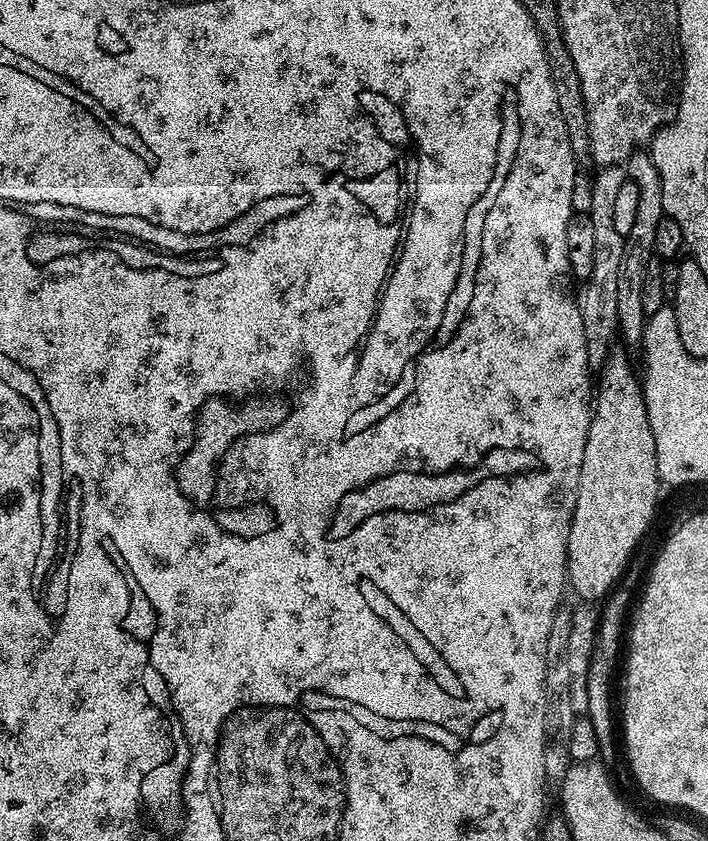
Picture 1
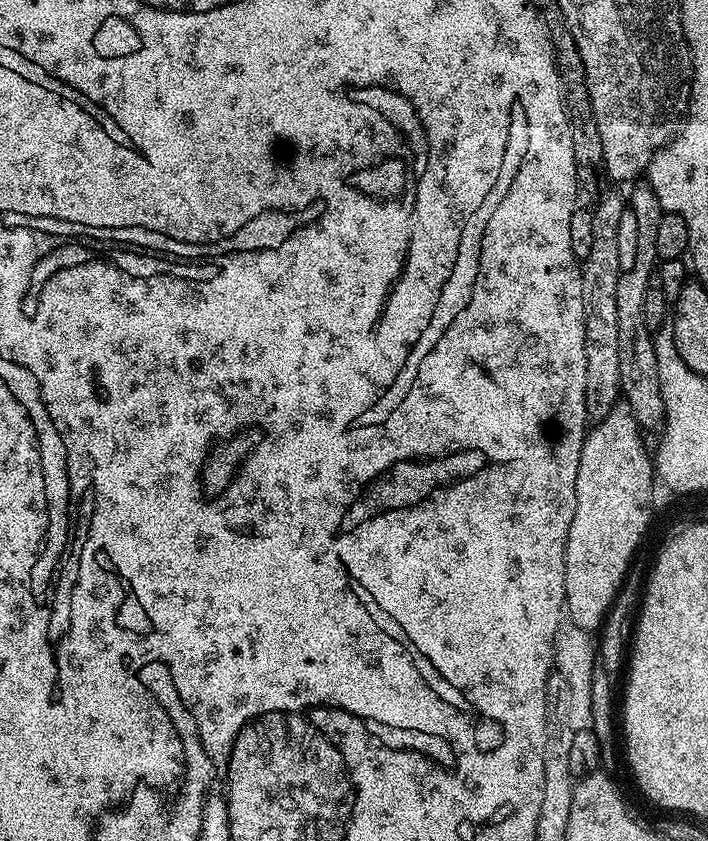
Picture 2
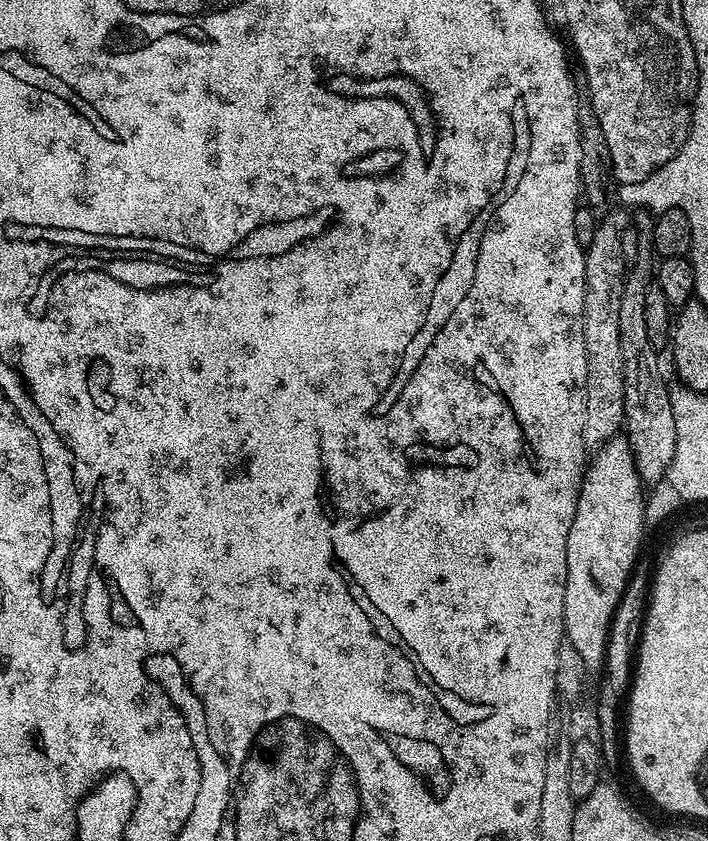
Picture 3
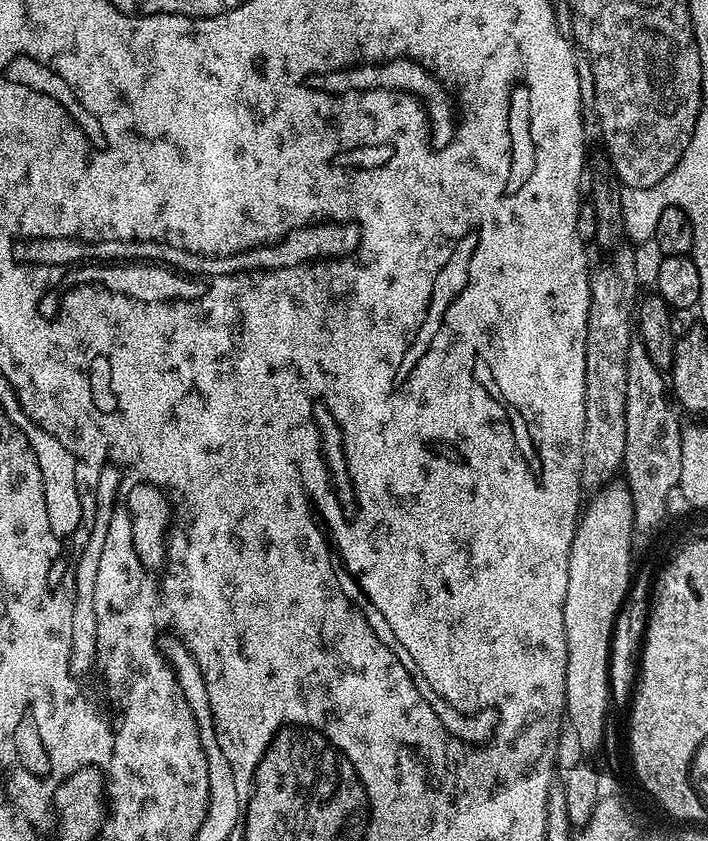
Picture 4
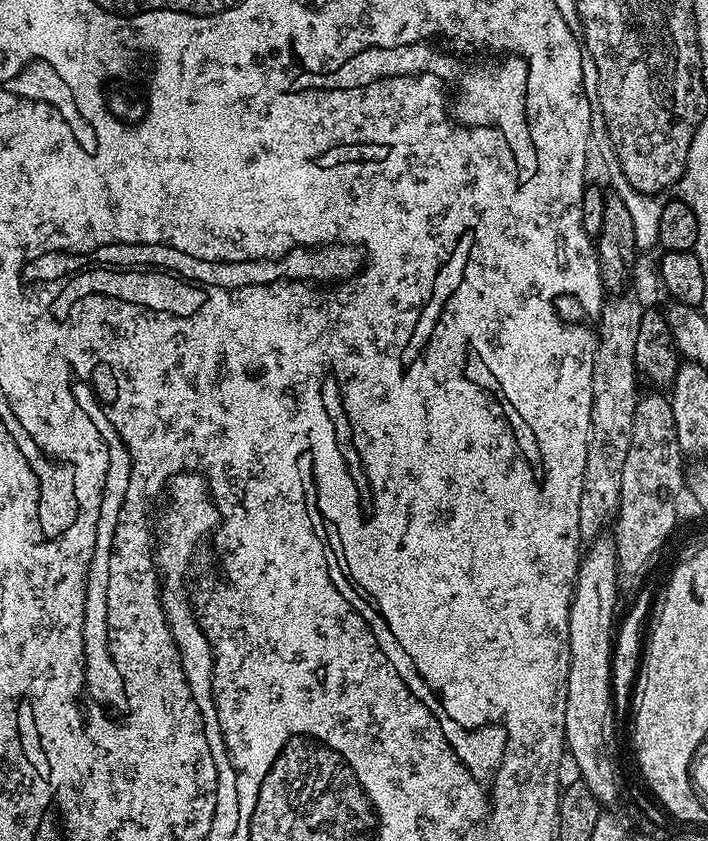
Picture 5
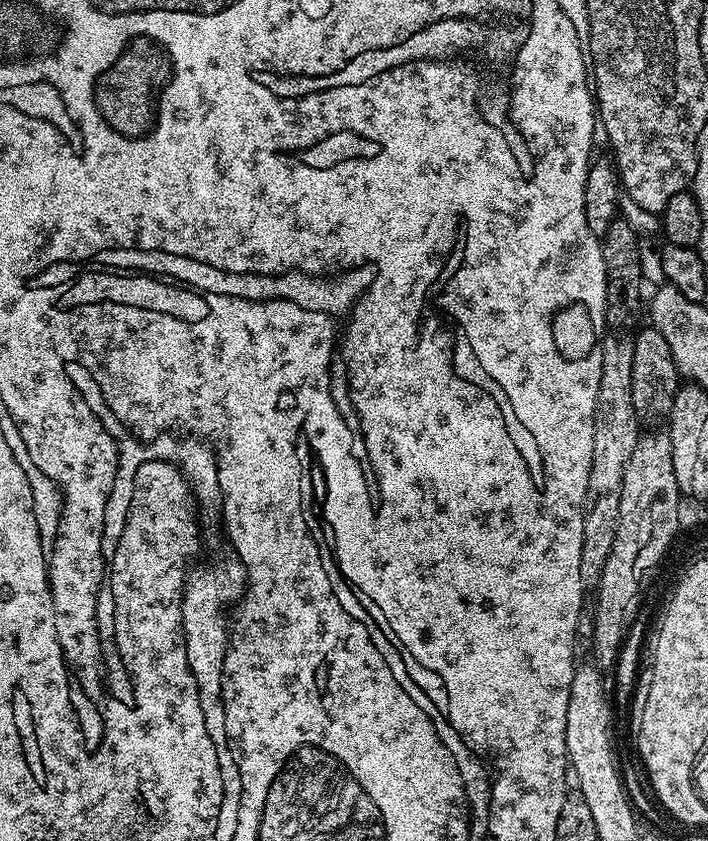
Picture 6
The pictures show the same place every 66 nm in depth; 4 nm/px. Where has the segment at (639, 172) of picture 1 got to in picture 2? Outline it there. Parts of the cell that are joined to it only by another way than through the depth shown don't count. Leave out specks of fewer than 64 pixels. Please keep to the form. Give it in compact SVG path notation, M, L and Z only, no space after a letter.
M647 182L635 185L636 189L630 196L630 220L636 223L636 253L632 256L632 265L625 267L618 278L618 294L614 294L614 302L618 302L618 374L620 375L620 390L623 401L640 423L641 429L659 429L664 423L664 403L662 390L658 386L658 360L656 358L656 341L653 329L646 326L642 314L642 302L646 302L646 290L654 280L654 269L658 264L658 257L654 250L654 238L658 235L658 222L662 222L665 210L658 202L654 190Z

